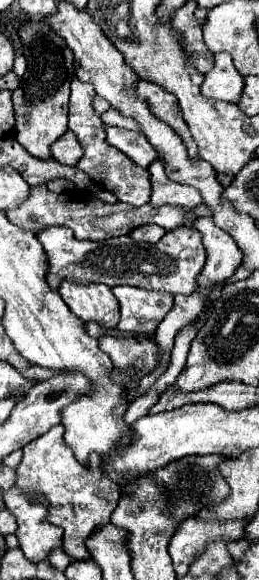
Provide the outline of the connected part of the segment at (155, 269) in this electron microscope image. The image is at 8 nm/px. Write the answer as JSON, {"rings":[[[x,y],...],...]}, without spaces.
{"rings":[[[48,227],[36,235],[48,255],[48,285],[56,291],[64,279],[88,285],[106,283],[108,287],[132,285],[148,291],[166,291],[172,295],[192,295],[196,291],[196,275],[202,271],[206,251],[202,235],[192,227],[168,231],[162,241],[150,245],[134,241],[130,235],[112,237],[108,241],[78,241],[66,227]]]}

